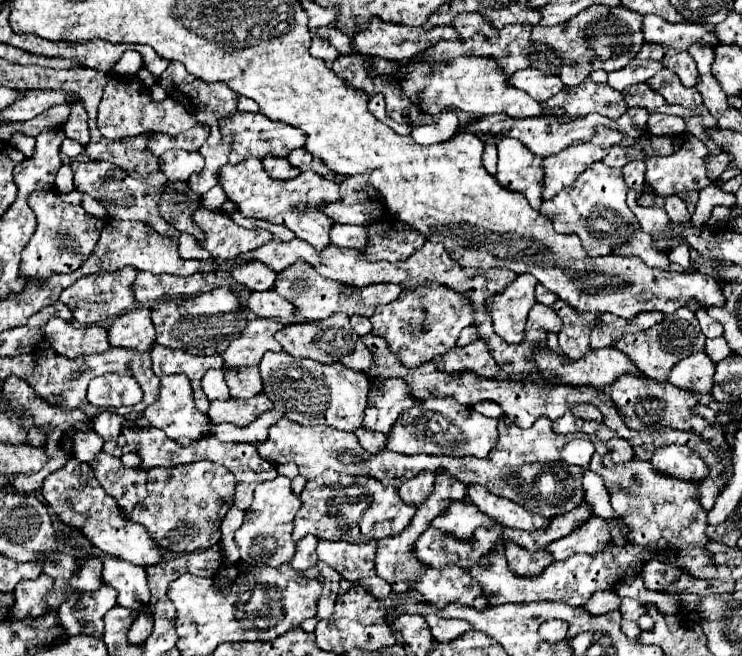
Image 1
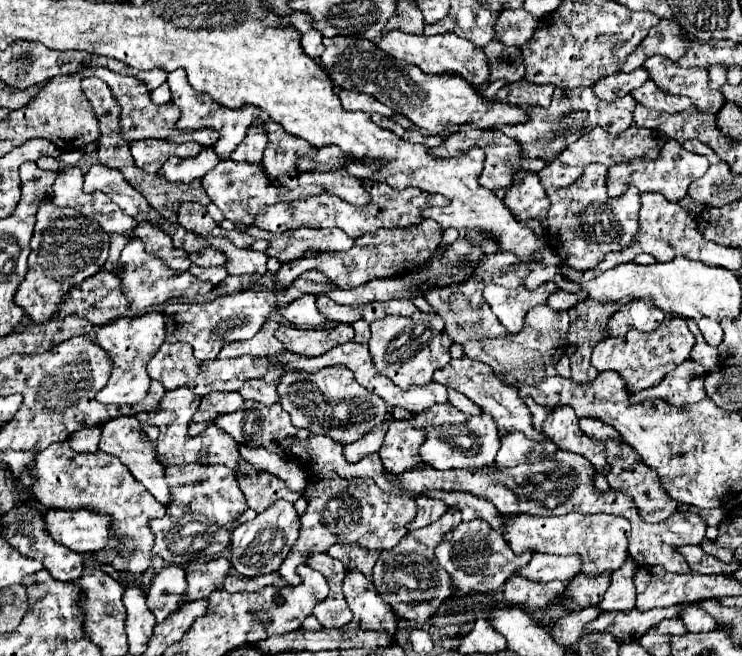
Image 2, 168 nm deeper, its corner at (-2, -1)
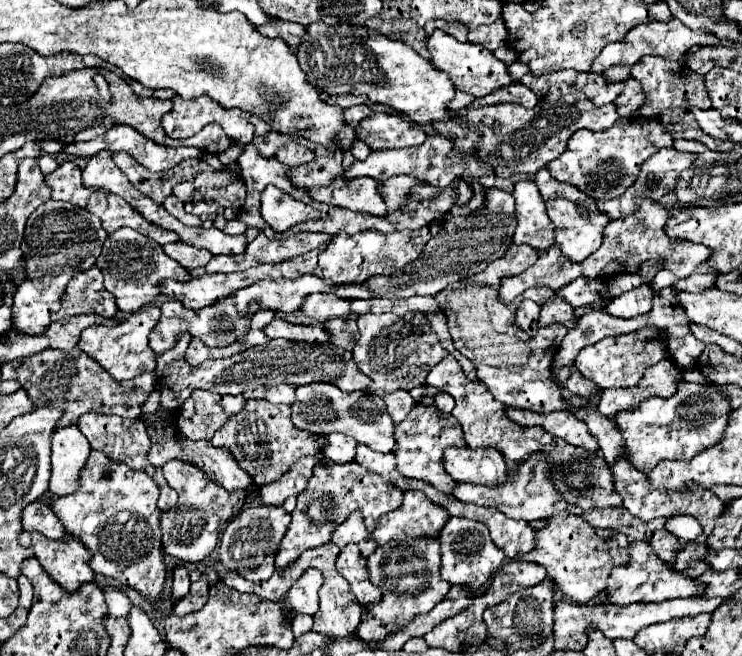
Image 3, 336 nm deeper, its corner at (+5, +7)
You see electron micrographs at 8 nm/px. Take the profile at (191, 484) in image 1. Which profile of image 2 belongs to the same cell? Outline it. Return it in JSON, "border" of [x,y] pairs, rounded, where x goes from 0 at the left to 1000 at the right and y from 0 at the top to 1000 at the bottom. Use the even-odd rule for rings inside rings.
{"border":[[[243,707],[224,710],[224,732],[235,762],[224,771],[224,787],[218,793],[202,796],[202,805],[210,817],[208,845],[237,863],[251,863],[275,848],[296,848],[310,829],[313,796],[334,777],[315,720],[305,710]]]}

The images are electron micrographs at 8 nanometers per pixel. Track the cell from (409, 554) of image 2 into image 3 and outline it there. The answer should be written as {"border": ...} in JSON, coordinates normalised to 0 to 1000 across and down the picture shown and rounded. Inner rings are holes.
{"border":[[[557,820],[546,832],[511,832],[497,851],[495,866],[503,875],[503,890],[513,899],[513,918],[503,921],[500,930],[489,930],[481,970],[487,976],[513,976],[549,945],[562,936],[573,936],[605,902],[608,890],[592,878],[592,820]]]}

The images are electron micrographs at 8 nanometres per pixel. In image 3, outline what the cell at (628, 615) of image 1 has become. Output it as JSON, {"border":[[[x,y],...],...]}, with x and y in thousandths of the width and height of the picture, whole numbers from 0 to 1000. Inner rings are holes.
{"border":[[[850,829],[848,832],[848,860],[826,866],[821,878],[821,918],[826,921],[850,921],[850,918],[894,918],[904,912],[923,912],[923,909],[942,909],[947,905],[950,890],[942,890],[937,881],[926,878],[896,860],[880,835],[869,829]]]}

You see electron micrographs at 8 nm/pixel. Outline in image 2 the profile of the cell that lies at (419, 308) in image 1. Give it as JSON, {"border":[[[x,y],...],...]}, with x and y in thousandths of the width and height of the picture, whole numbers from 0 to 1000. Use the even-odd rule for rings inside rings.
{"border":[[[561,476],[558,482],[520,482],[499,494],[501,515],[496,521],[499,543],[504,549],[507,564],[515,573],[523,573],[534,588],[553,591],[553,588],[571,588],[582,582],[582,570],[598,561],[606,552],[604,530],[609,518],[598,503],[598,488],[590,479],[571,479]]]}

